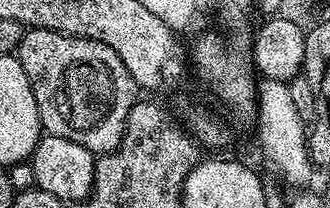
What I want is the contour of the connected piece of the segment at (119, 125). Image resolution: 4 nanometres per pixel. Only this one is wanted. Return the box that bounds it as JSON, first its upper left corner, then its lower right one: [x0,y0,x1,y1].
[17,27,141,153]

